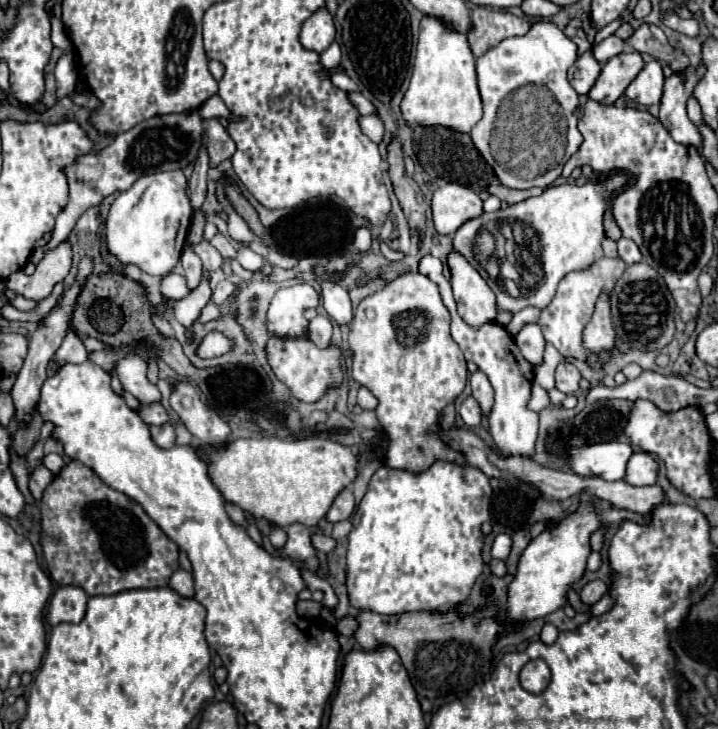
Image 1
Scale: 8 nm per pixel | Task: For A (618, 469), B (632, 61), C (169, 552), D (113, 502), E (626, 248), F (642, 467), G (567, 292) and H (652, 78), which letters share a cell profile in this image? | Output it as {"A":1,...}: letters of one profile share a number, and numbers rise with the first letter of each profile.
{"A":1,"B":2,"C":3,"D":3,"E":4,"F":5,"G":6,"H":7}

